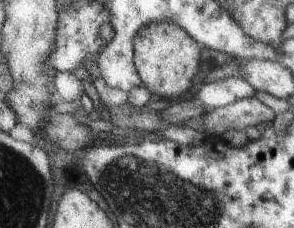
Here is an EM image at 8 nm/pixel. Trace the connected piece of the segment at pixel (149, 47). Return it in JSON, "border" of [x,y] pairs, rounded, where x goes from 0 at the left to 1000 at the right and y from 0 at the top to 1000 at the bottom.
{"border":[[[565,92],[503,101],[469,127],[452,167],[452,276],[476,338],[480,368],[500,399],[537,430],[612,421],[639,377],[646,342],[673,289],[673,193],[619,118]]]}

